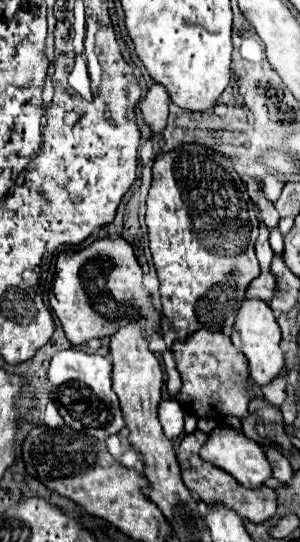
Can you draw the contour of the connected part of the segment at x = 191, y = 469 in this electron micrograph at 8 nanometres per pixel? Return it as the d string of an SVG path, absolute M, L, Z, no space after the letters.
M196 430L194 434L188 434L188 438L182 440L180 448L176 450L180 468L182 468L182 480L186 484L186 488L198 496L198 500L206 502L206 504L226 504L226 508L232 508L238 516L248 518L250 522L264 522L266 518L274 516L276 512L276 492L270 488L242 488L228 472L216 468L210 462L204 462L198 454L198 450L202 448L202 444L206 442L206 434L202 434L200 430Z

